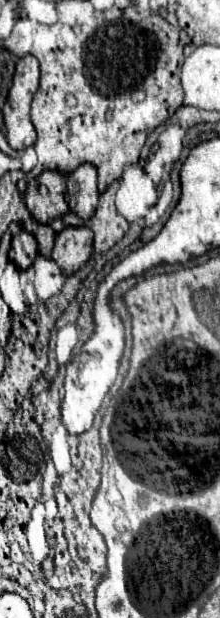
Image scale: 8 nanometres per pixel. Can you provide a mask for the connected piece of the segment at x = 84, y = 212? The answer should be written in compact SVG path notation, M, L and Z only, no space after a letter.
M85 163L67 177L67 203L69 209L83 221L91 219L97 207L97 171Z

